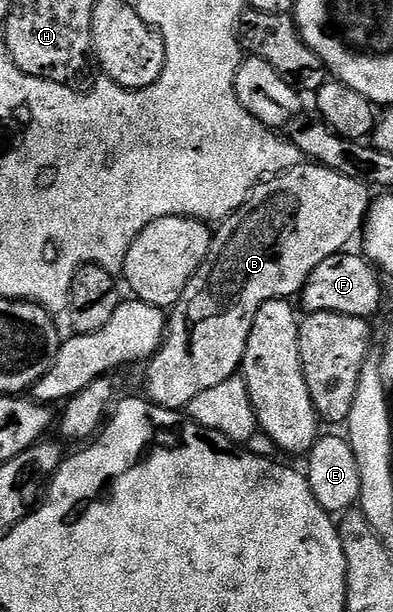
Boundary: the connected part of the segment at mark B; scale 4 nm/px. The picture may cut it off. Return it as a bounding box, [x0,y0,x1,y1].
[144,164,370,411]

